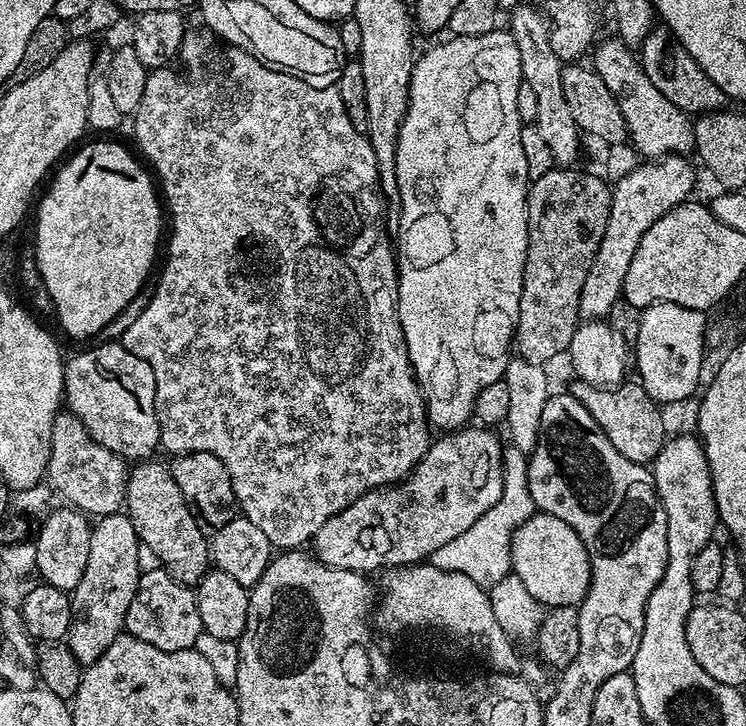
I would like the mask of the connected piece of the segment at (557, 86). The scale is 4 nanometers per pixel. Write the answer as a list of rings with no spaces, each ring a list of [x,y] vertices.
[[[520,2],[511,9],[510,16],[512,16],[510,31],[514,42],[518,42],[518,50],[522,54],[523,83],[533,88],[538,101],[536,129],[541,132],[546,146],[550,146],[550,154],[557,165],[575,165],[576,155],[580,152],[582,133],[574,122],[574,117],[570,115],[570,106],[566,106],[566,94],[562,94],[562,74],[560,73],[562,62],[550,46],[547,15],[541,9],[539,12],[538,9]]]

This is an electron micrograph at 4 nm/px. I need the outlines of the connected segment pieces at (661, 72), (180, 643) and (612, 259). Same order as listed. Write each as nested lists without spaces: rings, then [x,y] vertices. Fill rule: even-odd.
[[[653,27],[652,33],[638,50],[638,59],[646,70],[646,78],[650,78],[650,82],[654,82],[654,87],[669,102],[674,102],[674,106],[678,106],[678,110],[689,114],[703,114],[722,112],[729,107],[730,97],[717,84],[710,82],[710,78],[702,70],[702,66],[698,66],[698,62],[694,62],[694,58],[690,58],[688,51],[676,43],[668,27]]]
[[[161,567],[140,573],[136,593],[124,619],[127,635],[142,638],[142,642],[150,642],[150,646],[158,646],[158,650],[185,652],[195,645],[201,631],[196,593],[189,585],[179,584]]]
[[[684,154],[652,158],[638,163],[636,168],[615,181],[605,234],[582,285],[580,316],[585,321],[607,317],[610,306],[622,299],[626,270],[630,270],[630,262],[634,262],[634,250],[638,250],[642,234],[646,234],[646,230],[650,230],[662,214],[674,210],[674,206],[685,203],[691,197],[688,195],[696,184],[696,172],[688,159]]]

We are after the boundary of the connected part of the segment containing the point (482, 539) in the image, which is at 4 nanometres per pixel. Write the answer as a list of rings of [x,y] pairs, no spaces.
[[[508,446],[504,450],[504,485],[502,486],[502,498],[465,530],[458,534],[452,542],[446,542],[446,546],[438,546],[430,557],[430,562],[447,572],[466,574],[466,578],[474,578],[474,582],[491,586],[502,582],[512,572],[512,535],[537,511],[536,503],[530,498],[530,486],[528,485],[528,456],[522,450]]]

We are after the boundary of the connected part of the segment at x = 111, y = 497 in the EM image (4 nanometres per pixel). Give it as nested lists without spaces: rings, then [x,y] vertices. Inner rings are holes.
[[[67,410],[57,412],[50,434],[50,458],[46,473],[47,483],[57,497],[65,496],[71,507],[79,508],[89,517],[109,516],[124,508],[129,471],[124,457],[94,442],[86,426],[82,426],[74,413]]]

